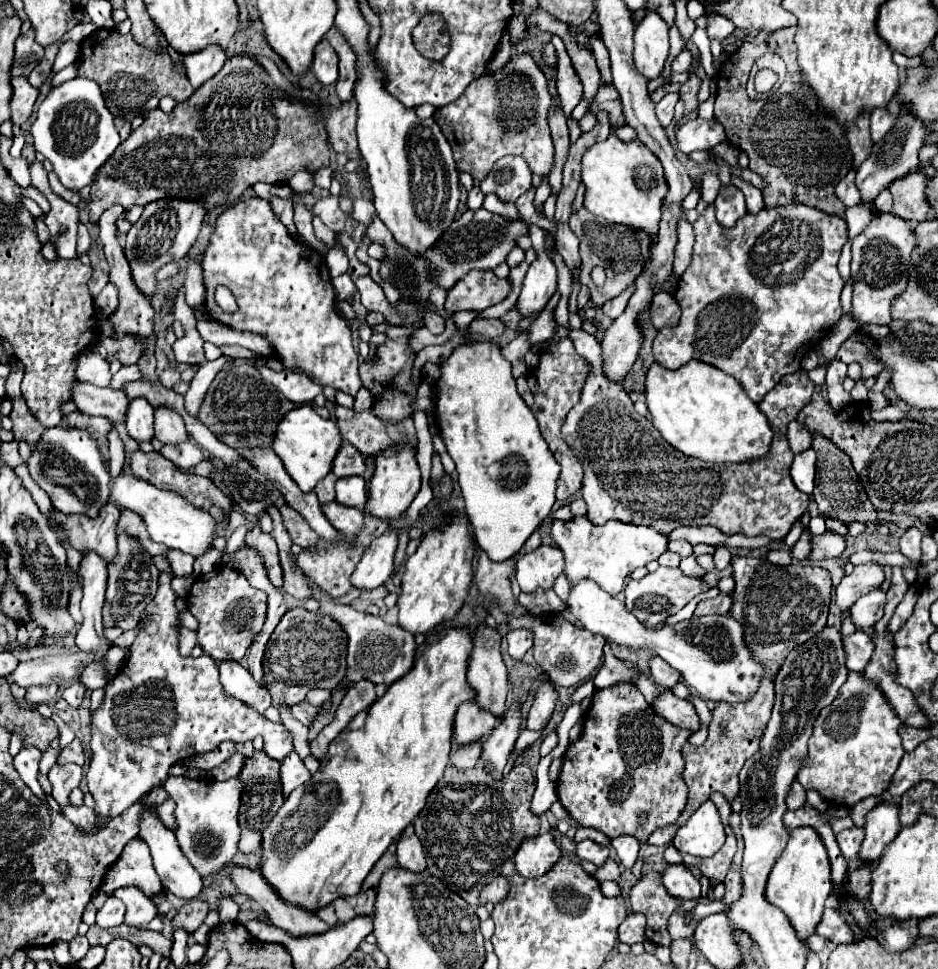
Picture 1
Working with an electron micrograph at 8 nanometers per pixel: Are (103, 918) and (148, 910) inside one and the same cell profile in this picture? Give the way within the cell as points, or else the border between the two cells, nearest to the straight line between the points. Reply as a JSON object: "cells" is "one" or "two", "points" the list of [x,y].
{"cells":"two","points":[[112,894],[115,897],[117,897],[117,899],[120,899],[126,905],[126,915],[124,918],[124,924]]}

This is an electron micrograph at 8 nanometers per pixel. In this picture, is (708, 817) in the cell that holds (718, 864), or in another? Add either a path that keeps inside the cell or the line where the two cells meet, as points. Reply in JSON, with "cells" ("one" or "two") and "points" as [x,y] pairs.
{"cells":"two","points":[[684,854],[689,854],[695,857],[702,858],[712,857],[713,855],[716,855],[721,850],[721,847],[725,844],[726,841],[724,821]]}

